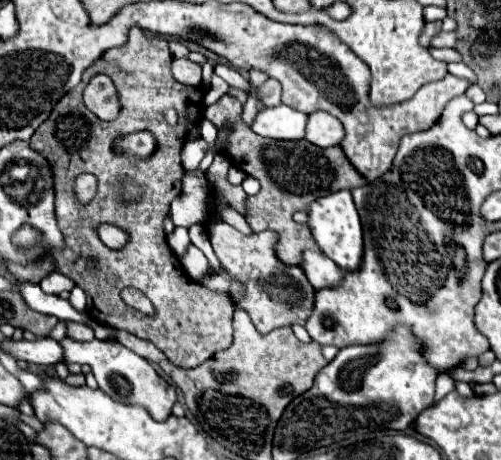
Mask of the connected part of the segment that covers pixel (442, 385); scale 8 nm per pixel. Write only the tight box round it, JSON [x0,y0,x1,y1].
[433,373,455,405]

